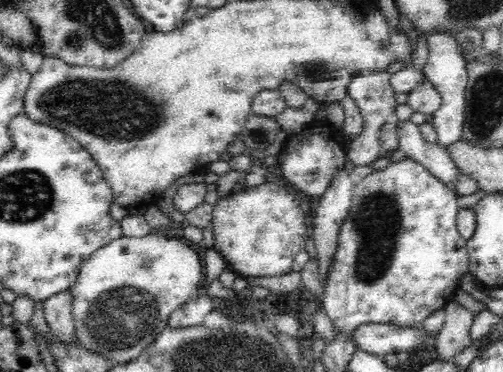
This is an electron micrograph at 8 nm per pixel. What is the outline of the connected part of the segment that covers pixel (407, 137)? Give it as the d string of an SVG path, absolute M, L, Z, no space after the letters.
M406 120L405 122L397 122L399 135L399 148L404 152L406 158L415 159L418 163L425 165L436 178L440 178L442 182L454 189L456 179L461 172L452 158L448 156L446 147L428 143L422 137L419 126Z

